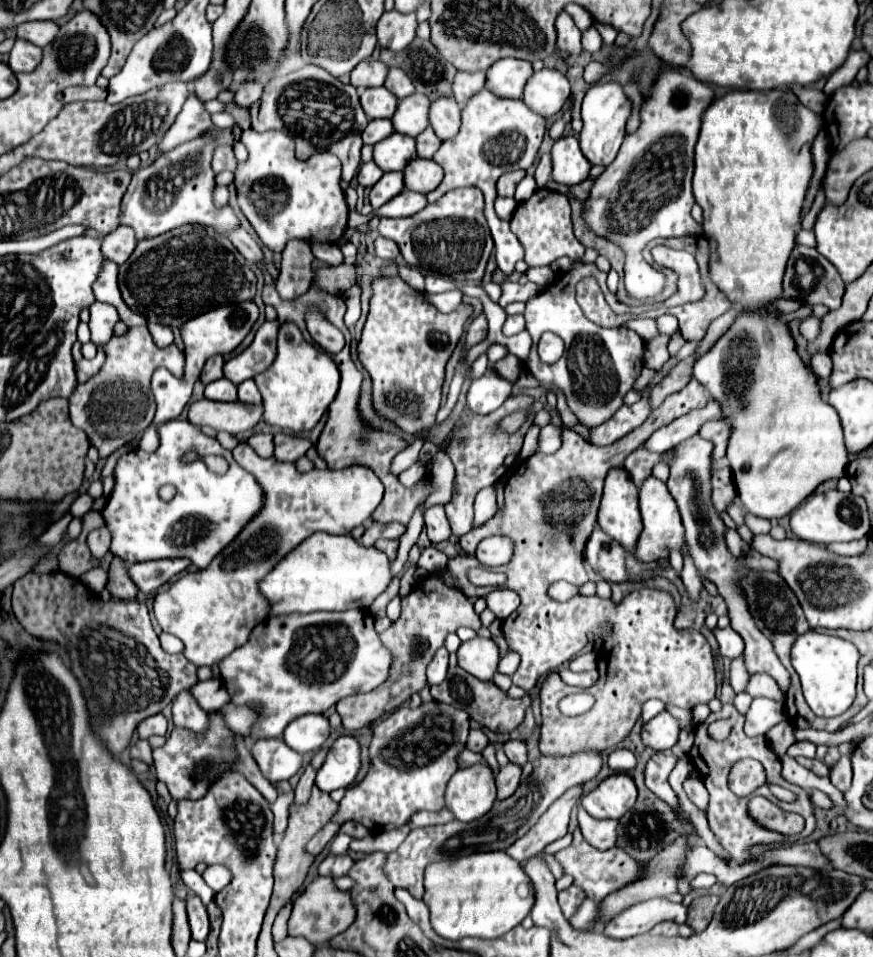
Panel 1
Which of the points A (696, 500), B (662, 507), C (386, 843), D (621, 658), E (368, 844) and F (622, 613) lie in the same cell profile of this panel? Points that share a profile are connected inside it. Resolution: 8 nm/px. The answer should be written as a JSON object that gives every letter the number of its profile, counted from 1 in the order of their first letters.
{"A":1,"B":2,"C":3,"D":4,"E":3,"F":4}

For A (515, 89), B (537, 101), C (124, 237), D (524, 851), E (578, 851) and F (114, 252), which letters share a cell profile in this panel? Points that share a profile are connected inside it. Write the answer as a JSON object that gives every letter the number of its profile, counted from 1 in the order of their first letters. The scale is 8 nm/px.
{"A":1,"B":2,"C":3,"D":4,"E":5,"F":3}

